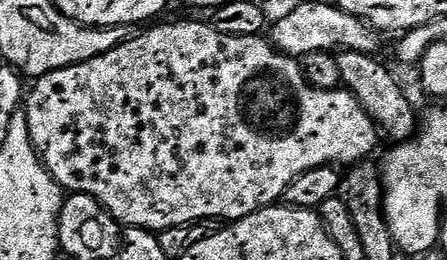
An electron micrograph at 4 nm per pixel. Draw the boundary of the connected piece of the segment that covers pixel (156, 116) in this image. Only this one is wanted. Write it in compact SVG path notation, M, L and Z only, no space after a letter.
M167 22L164 26L154 26L155 25L152 25L150 28L147 28L152 28L152 30L147 30L144 34L136 33L134 36L128 38L127 41L121 43L117 48L113 48L109 52L105 52L93 60L85 60L76 66L61 68L57 72L49 72L45 76L34 79L32 86L35 87L33 87L32 90L30 87L29 93L25 98L25 113L29 126L29 136L31 137L31 143L35 145L35 150L39 153L39 158L43 162L43 166L53 176L55 183L63 187L64 191L72 194L88 194L89 196L93 196L113 217L115 217L115 221L122 224L124 227L140 226L146 230L154 230L156 232L171 232L176 228L183 228L179 226L187 226L190 222L203 222L206 218L227 218L223 220L244 218L253 212L263 209L264 206L278 203L280 199L282 199L285 191L289 188L289 184L293 184L293 180L297 176L301 176L313 168L317 168L318 166L330 166L332 164L338 164L340 167L347 168L352 164L358 164L372 157L371 153L374 152L375 145L378 144L379 138L381 139L381 131L374 119L363 110L361 103L355 99L354 95L346 88L337 90L318 90L315 86L310 86L307 83L306 76L303 74L303 67L300 59L293 58L290 54L282 54L280 50L276 50L275 47L271 45L266 37L256 36L250 38L249 36L241 36L238 38L237 36L225 36L221 32L217 32L214 25L207 23L206 26L203 22Z

